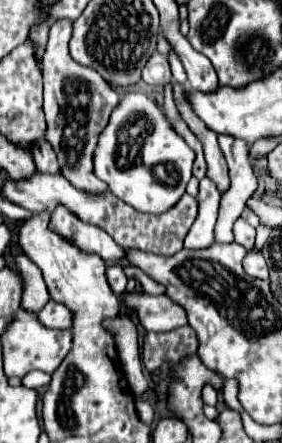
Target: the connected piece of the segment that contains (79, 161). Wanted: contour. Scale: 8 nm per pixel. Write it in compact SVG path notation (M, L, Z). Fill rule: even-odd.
M62 19L50 27L50 39L42 57L44 71L44 113L46 113L46 141L58 155L62 175L78 189L88 193L104 193L108 189L92 171L92 153L100 131L106 127L110 113L120 101L118 91L100 77L96 69L76 63L68 53L68 39L72 35L72 21Z

